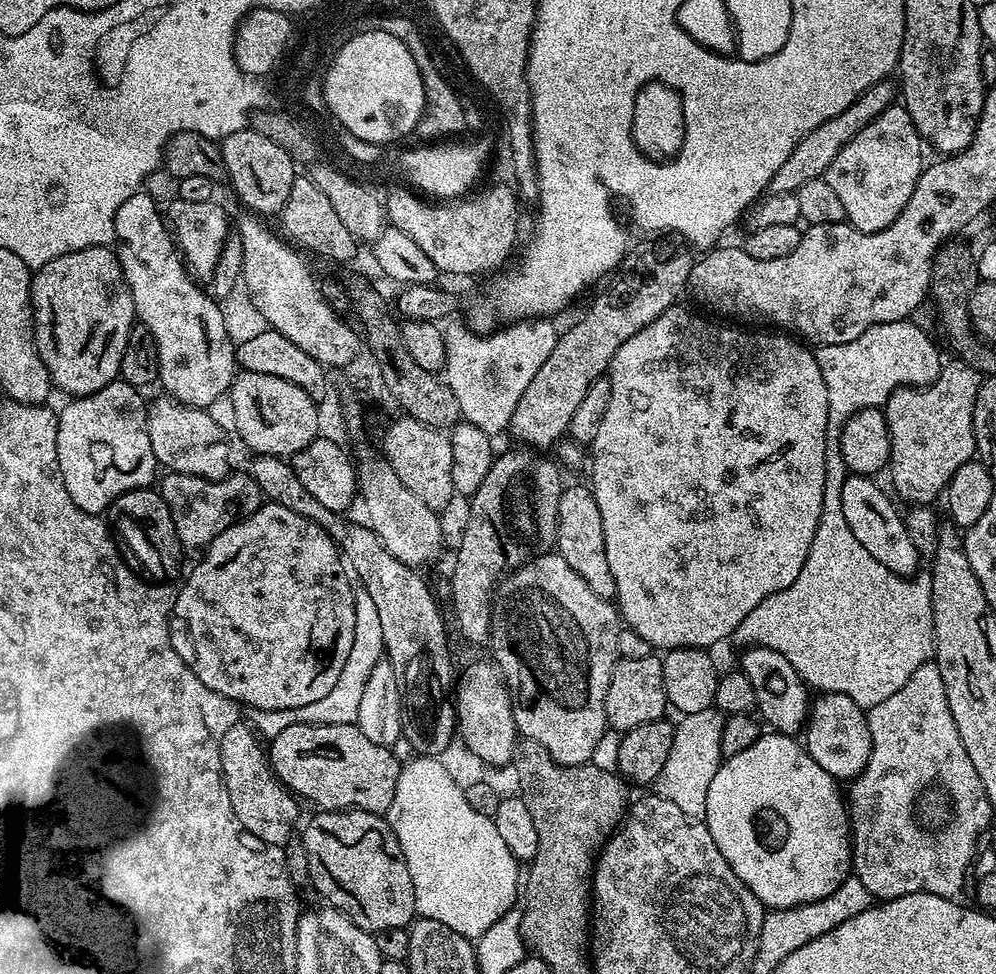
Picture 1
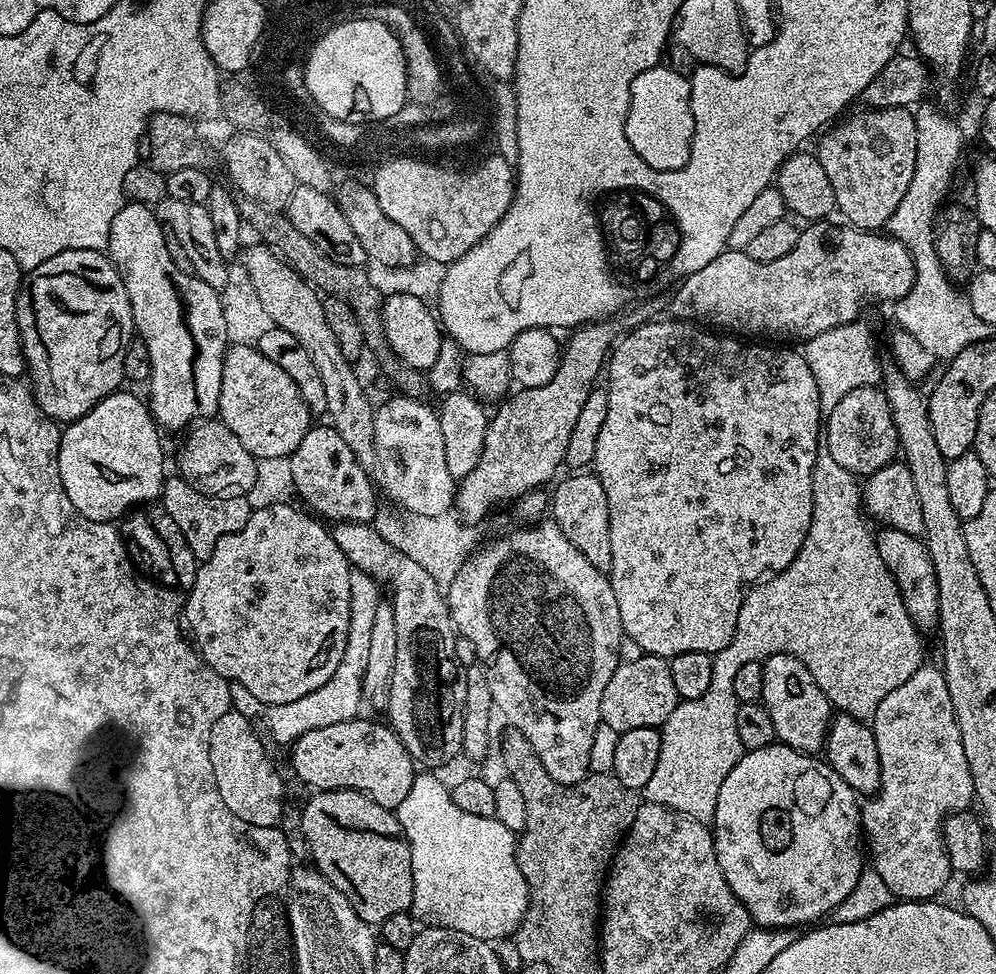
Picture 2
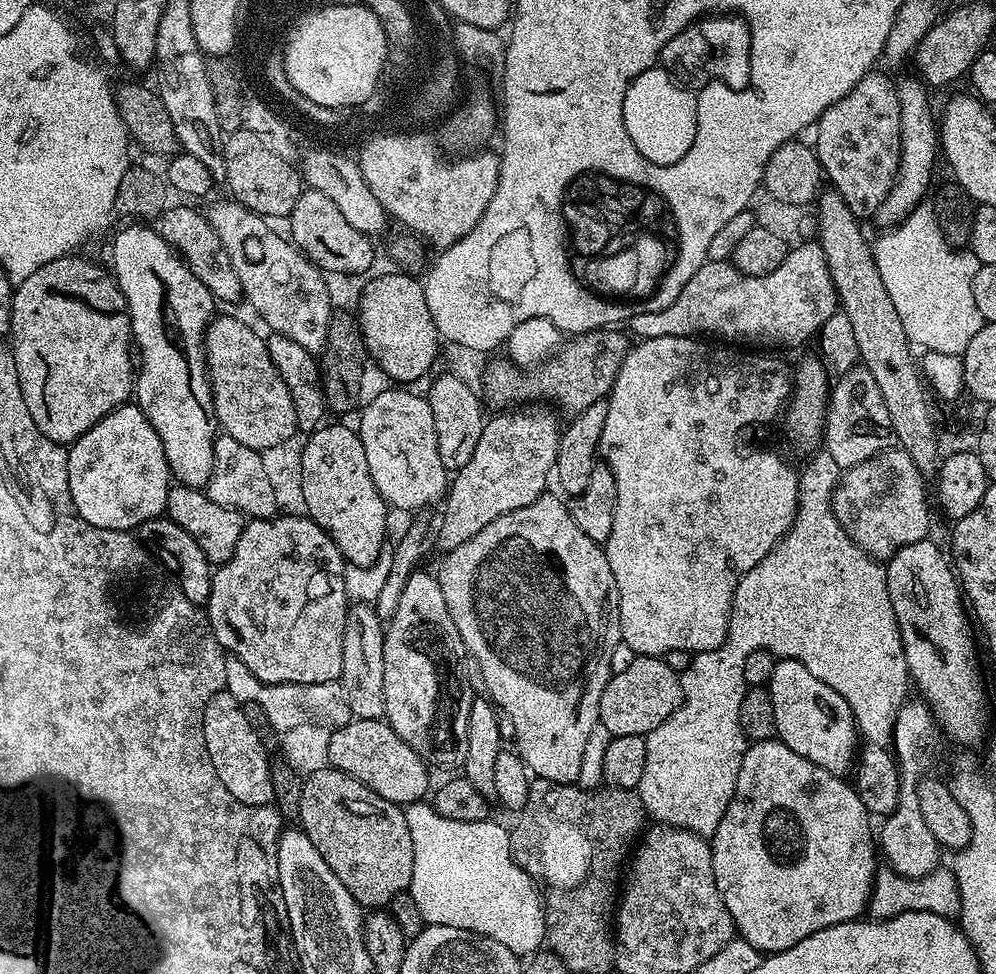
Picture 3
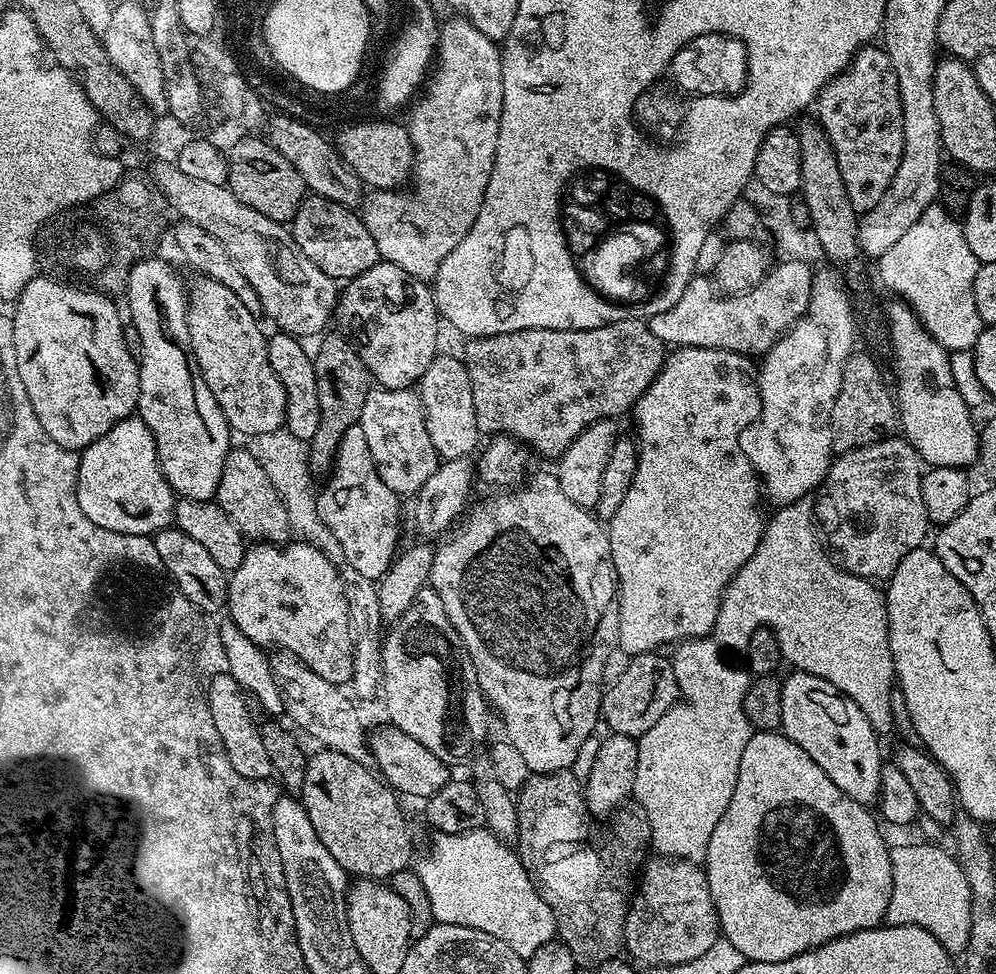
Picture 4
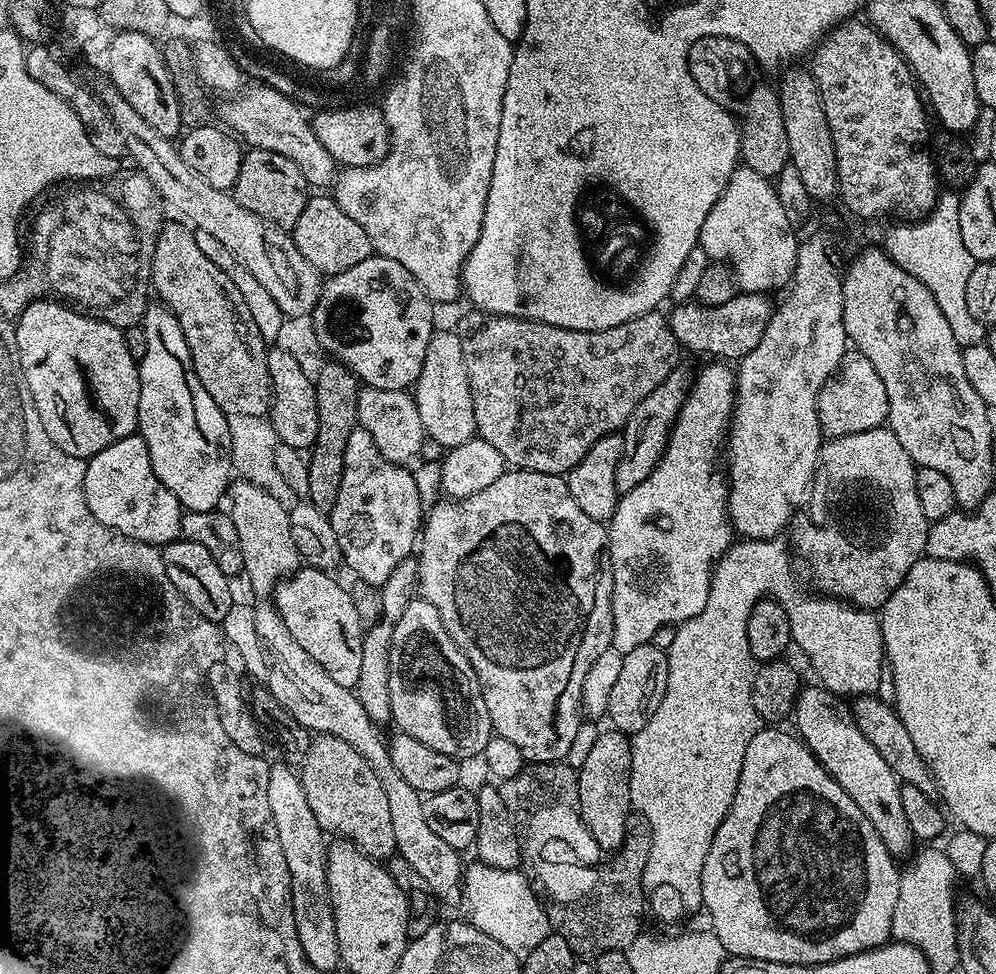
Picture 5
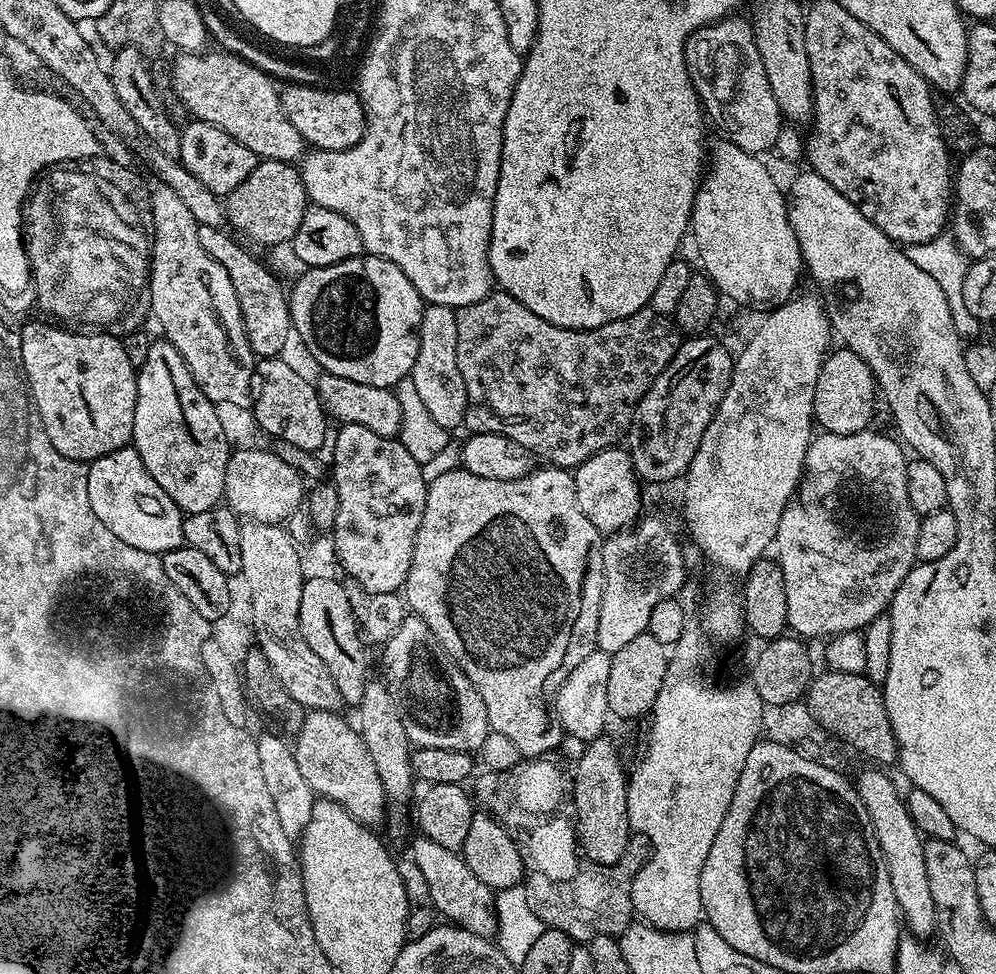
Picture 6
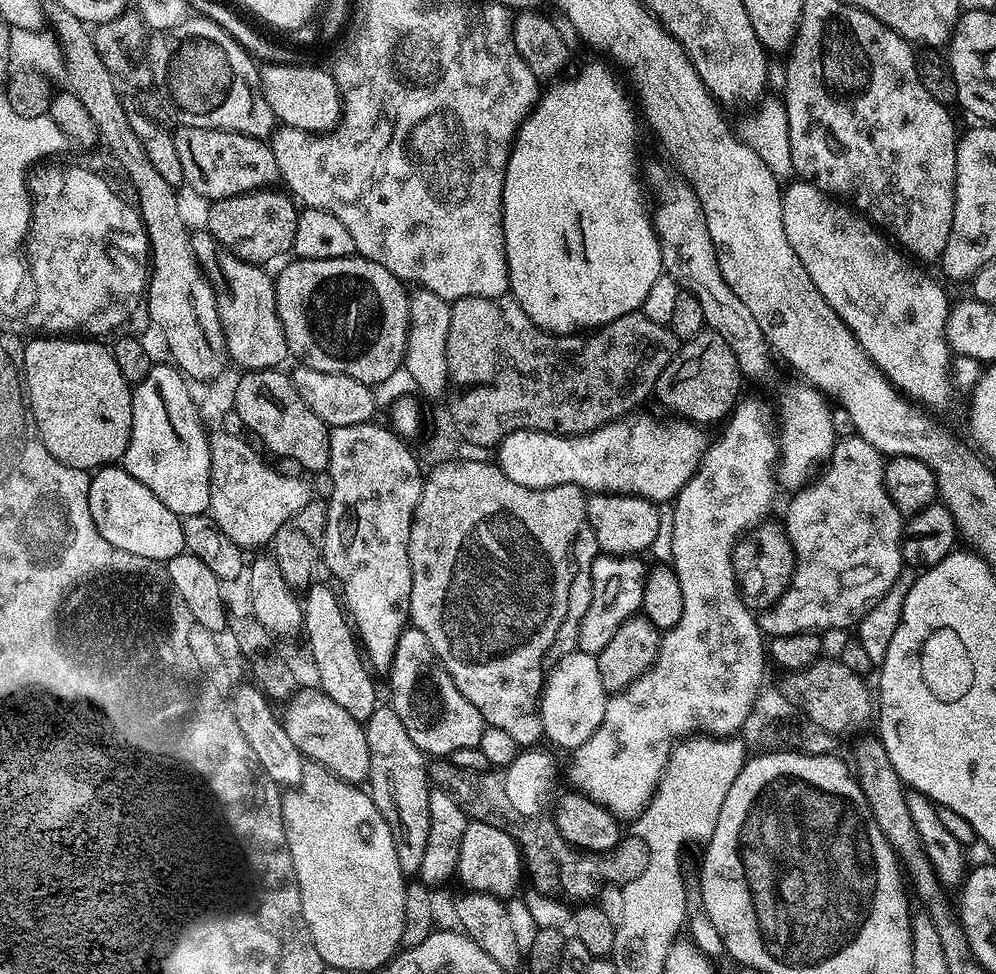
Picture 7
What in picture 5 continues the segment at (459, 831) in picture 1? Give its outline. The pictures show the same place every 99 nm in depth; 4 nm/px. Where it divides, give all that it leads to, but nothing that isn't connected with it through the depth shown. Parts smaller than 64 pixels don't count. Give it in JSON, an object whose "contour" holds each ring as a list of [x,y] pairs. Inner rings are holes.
{"contour":[[[472,862],[462,872],[462,897],[467,923],[473,924],[482,934],[490,934],[494,942],[499,942],[510,950],[510,954],[525,957],[550,934],[544,905],[536,896],[532,885],[523,871],[515,868],[495,868],[489,864]]]}

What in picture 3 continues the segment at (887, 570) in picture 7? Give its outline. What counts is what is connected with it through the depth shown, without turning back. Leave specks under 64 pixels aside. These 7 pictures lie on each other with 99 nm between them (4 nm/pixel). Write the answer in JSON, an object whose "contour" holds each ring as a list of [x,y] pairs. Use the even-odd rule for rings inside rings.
{"contour":[[[893,446],[866,462],[858,462],[858,466],[841,475],[840,485],[832,496],[832,509],[846,534],[867,556],[887,562],[902,546],[929,539],[930,494],[924,490],[924,484],[926,478],[914,466],[910,454]]]}

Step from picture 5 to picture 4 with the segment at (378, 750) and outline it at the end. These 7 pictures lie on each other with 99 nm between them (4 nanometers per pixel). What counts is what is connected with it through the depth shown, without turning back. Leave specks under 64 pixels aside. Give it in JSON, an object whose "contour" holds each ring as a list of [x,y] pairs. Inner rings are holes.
{"contour":[[[273,652],[276,653],[271,653],[270,656],[272,677],[278,686],[280,697],[284,700],[286,716],[289,716],[302,731],[309,732],[320,743],[317,745],[327,746],[333,752],[346,754],[346,758],[354,758],[354,762],[372,768],[372,751],[368,748],[366,728],[364,732],[364,724],[356,713],[357,705],[350,699],[349,693],[341,685],[326,682],[326,678],[314,674],[310,666],[306,666],[289,652]]]}

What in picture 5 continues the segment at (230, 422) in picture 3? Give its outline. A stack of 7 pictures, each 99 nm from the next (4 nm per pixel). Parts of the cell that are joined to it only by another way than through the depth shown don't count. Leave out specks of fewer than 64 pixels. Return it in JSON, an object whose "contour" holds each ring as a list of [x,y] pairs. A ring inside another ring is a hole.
{"contour":[[[165,223],[157,233],[152,244],[154,245],[152,248],[152,284],[156,287],[157,294],[161,296],[157,297],[162,301],[164,307],[168,308],[174,314],[174,318],[178,318],[178,326],[182,326],[182,334],[186,334],[186,346],[190,346],[194,370],[198,374],[202,386],[206,386],[210,398],[214,398],[217,406],[228,416],[233,416],[234,414],[250,414],[267,417],[272,402],[272,379],[268,373],[266,341],[258,334],[258,326],[254,326],[254,318],[250,318],[250,310],[246,310],[246,302],[242,302],[242,294],[238,294],[238,286],[234,286],[234,282],[230,282],[230,278],[226,278],[223,270],[218,266],[214,266],[214,262],[210,262],[210,258],[206,258],[206,254],[202,254],[202,250],[196,241],[196,232],[187,223],[179,223]]]}

